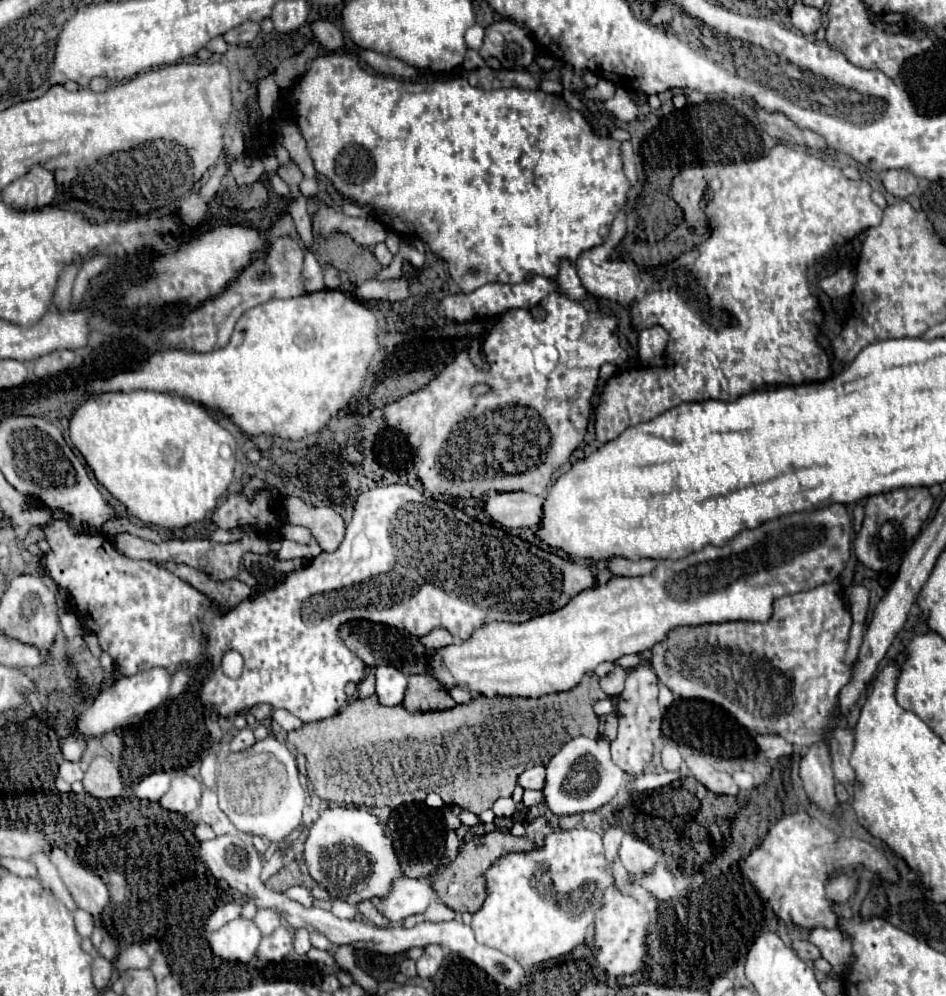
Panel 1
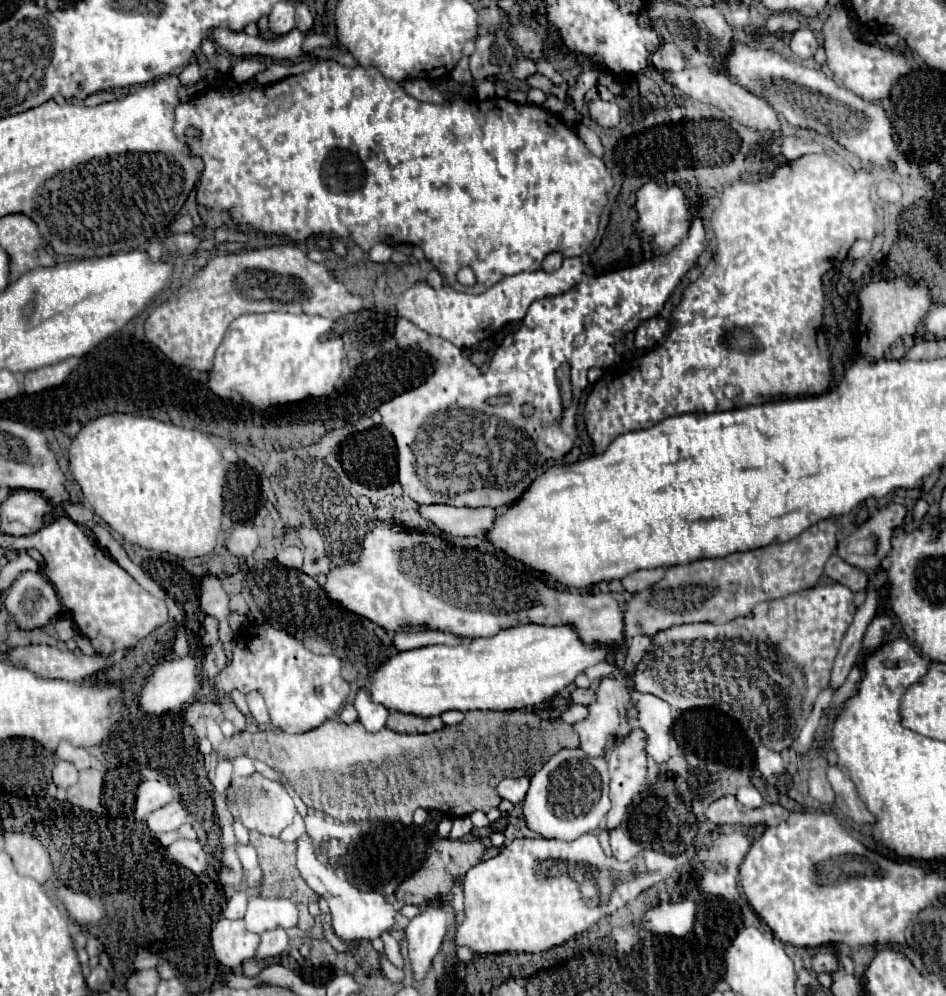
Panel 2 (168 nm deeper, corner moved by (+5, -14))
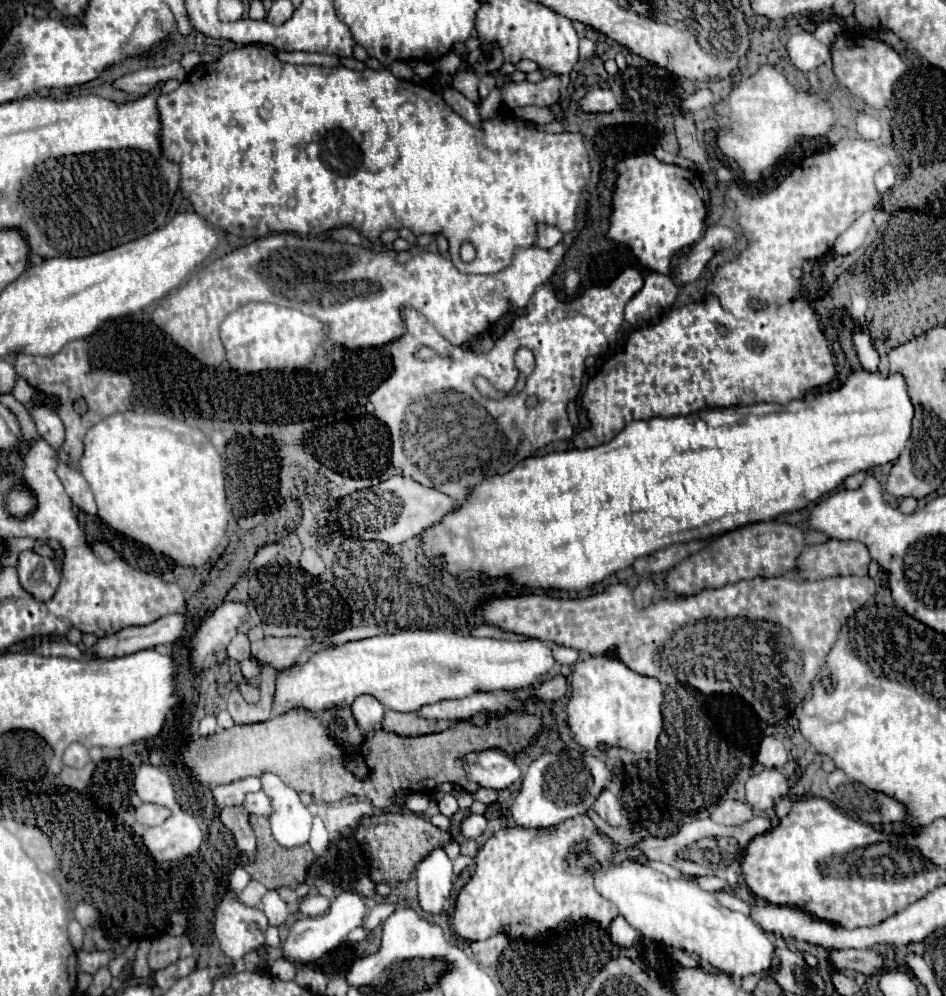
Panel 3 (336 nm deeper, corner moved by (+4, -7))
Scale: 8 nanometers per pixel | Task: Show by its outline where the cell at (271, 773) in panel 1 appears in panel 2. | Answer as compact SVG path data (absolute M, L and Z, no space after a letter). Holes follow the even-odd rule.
M258 771L250 777L234 777L230 787L226 789L226 807L230 809L232 817L238 819L248 831L258 831L262 835L274 837L278 837L296 815L296 805L284 785L260 775Z

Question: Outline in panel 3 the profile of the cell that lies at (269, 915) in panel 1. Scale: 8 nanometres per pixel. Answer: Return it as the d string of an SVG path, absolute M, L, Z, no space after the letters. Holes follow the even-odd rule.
M251 880L239 894L237 900L241 900L247 906L259 906L261 900L261 884L257 880Z

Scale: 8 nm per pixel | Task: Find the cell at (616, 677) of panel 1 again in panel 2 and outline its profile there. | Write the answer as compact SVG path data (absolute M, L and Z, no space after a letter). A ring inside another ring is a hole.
M574 689L570 695L572 703L582 703L582 705L592 705L596 701L596 691L594 689Z

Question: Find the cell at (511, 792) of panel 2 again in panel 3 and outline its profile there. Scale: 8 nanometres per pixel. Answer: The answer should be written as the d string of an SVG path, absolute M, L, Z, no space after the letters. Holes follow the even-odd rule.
M495 748L481 752L467 752L463 760L467 764L467 778L483 788L503 790L521 776L517 764Z

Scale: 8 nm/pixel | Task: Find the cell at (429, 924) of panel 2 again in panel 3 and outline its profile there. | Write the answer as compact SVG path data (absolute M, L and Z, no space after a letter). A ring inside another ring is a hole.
M437 846L429 856L417 864L417 884L419 884L419 904L425 912L437 914L449 904L451 892L451 860L447 852Z

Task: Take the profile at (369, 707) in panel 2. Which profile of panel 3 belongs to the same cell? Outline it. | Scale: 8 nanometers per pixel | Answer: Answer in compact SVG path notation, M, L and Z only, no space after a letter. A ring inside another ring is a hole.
M359 696L353 702L351 710L353 710L353 716L355 716L355 720L357 720L357 724L363 732L379 728L381 720L383 720L383 714L385 714L383 704L373 696Z

